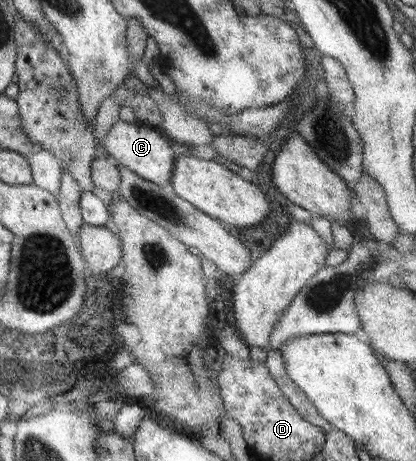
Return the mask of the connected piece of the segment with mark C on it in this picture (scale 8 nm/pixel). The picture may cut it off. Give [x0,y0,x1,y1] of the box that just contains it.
[103,119,176,188]

